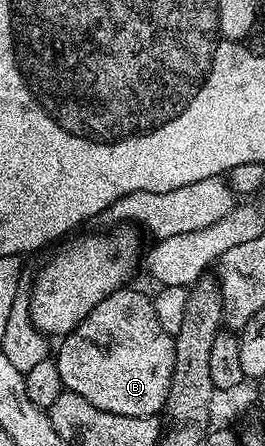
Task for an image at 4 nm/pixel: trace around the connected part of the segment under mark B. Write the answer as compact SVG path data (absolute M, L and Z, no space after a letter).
M125 285L119 291L110 293L110 297L98 301L87 317L59 343L60 348L57 351L55 348L54 358L64 390L86 397L86 401L98 409L126 417L159 416L165 410L174 373L176 341L173 332L162 329L158 313L154 313L152 299L135 291L132 285Z

